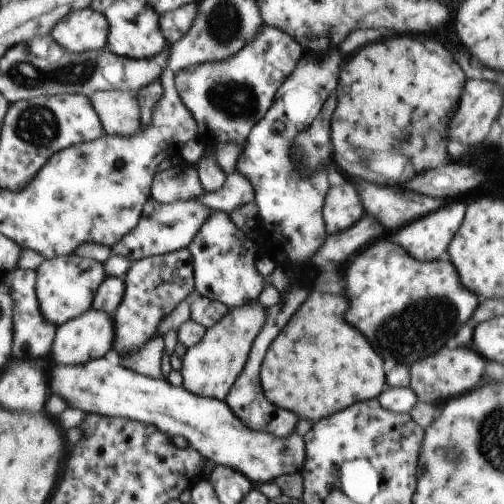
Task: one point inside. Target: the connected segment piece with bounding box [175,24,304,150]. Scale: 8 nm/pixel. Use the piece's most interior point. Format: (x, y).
(227, 99)

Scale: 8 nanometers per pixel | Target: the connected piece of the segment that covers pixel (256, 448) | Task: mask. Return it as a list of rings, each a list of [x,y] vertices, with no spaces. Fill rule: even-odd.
[[[104,356],[81,365],[62,365],[52,362],[52,372],[48,374],[48,392],[58,394],[60,398],[70,404],[70,408],[77,408],[87,414],[104,415],[110,417],[130,418],[144,424],[156,426],[160,432],[168,436],[182,436],[186,438],[189,446],[198,450],[203,458],[212,461],[215,465],[230,466],[239,473],[244,474],[252,484],[258,485],[273,482],[279,476],[299,473],[306,462],[306,444],[304,437],[292,432],[288,438],[278,438],[268,432],[258,432],[248,428],[236,418],[236,414],[230,410],[225,401],[205,396],[196,396],[182,385],[173,386],[167,379],[144,376],[133,370],[124,368],[119,362],[110,356]]]

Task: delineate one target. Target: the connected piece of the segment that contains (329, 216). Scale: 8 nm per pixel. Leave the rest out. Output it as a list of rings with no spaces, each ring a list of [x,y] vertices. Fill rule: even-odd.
[[[344,181],[341,185],[330,185],[326,193],[326,200],[322,207],[322,216],[328,234],[336,234],[340,230],[350,228],[354,222],[360,220],[364,214],[360,198],[350,182]]]

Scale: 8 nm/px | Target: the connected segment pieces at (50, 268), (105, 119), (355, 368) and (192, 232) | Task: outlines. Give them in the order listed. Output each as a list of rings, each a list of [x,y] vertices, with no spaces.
[[[76,254],[52,260],[45,259],[35,271],[40,314],[54,326],[62,326],[92,309],[95,292],[107,277],[103,264]]]
[[[120,90],[96,91],[89,99],[98,113],[100,124],[106,135],[132,136],[140,130],[140,105],[135,94],[120,92]]]
[[[312,292],[306,298],[266,351],[260,382],[268,402],[315,423],[354,402],[377,399],[384,392],[384,360],[344,320],[348,306],[344,296],[324,292]]]
[[[150,197],[144,205],[136,228],[128,232],[118,244],[112,246],[111,254],[123,256],[134,262],[187,248],[210,214],[212,214],[212,209],[206,208],[198,200],[176,200],[170,204],[162,204]]]

